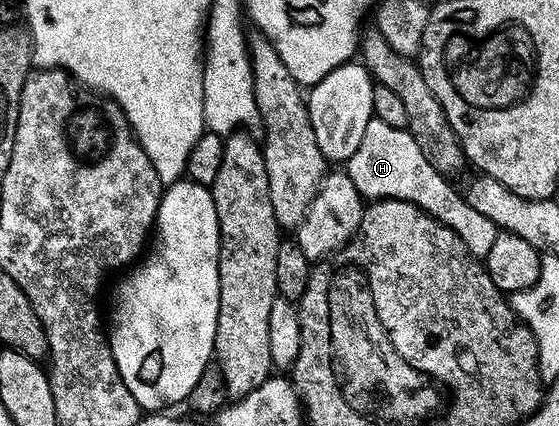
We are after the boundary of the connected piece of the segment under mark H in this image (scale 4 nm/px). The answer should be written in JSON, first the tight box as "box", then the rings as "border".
{"box":[345,117,499,258],"border":[[[373,117],[359,142],[359,150],[355,150],[355,154],[346,161],[345,171],[364,199],[409,201],[441,224],[447,225],[456,232],[458,241],[470,257],[484,258],[495,243],[499,230],[491,218],[483,218],[483,214],[467,203],[458,189],[454,190],[447,182],[448,177],[438,171],[422,153],[408,129],[387,126],[387,122]]]}

